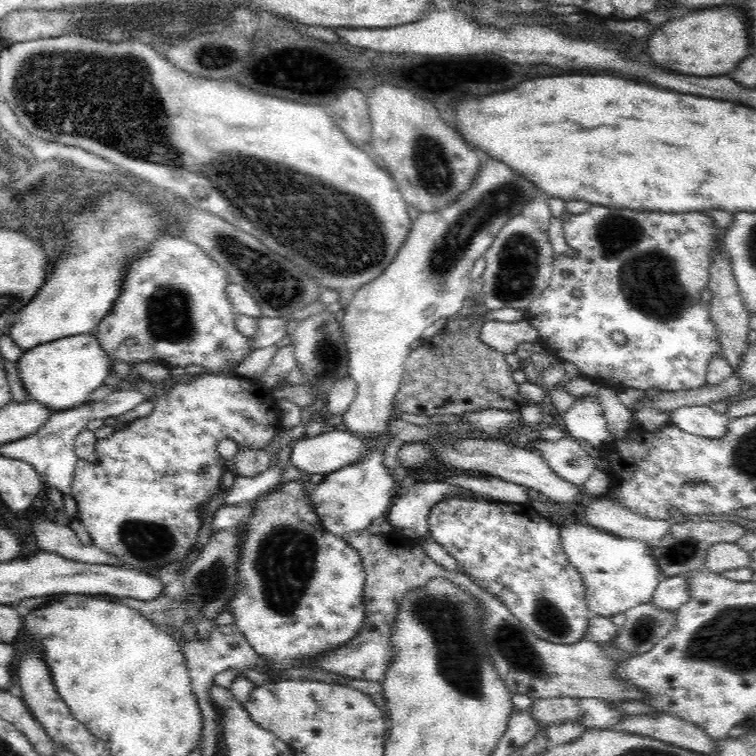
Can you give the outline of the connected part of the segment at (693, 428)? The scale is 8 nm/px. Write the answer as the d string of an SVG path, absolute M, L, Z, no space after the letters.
M708 405L680 406L670 411L668 421L668 424L704 438L724 438L731 428L731 423L731 418L716 413Z

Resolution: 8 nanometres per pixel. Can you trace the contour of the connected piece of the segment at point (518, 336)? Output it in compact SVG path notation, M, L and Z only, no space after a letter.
M527 318L514 323L486 321L480 329L479 336L482 342L486 342L502 354L514 353L520 342L538 341L538 331Z

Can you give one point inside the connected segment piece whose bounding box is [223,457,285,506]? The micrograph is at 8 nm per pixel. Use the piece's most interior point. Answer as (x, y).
(245, 490)

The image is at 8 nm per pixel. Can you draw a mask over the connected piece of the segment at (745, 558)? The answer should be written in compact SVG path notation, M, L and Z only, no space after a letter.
M719 542L708 550L704 568L720 575L722 571L748 567L750 561L751 553L742 549L738 543Z

